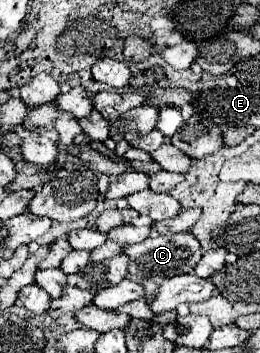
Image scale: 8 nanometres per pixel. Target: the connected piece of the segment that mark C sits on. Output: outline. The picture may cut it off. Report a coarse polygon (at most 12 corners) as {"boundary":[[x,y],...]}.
{"boundary":[[191,233],[123,245],[137,279],[191,273],[201,259]]}

